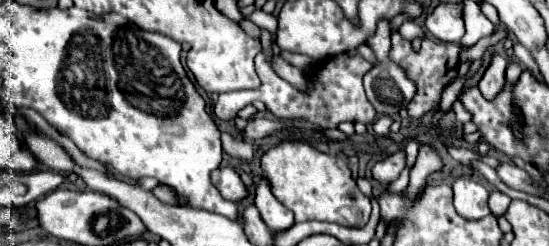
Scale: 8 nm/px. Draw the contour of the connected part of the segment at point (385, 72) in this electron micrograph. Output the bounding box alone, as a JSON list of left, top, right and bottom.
[364,20,418,118]

